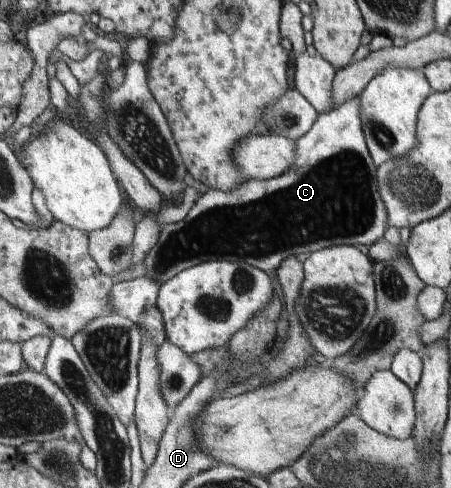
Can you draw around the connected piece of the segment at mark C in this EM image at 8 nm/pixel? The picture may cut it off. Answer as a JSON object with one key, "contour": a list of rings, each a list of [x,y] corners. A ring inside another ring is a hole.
{"contour":[[[352,98],[349,102],[342,104],[339,108],[330,109],[330,111],[322,112],[318,114],[316,121],[312,124],[312,127],[302,134],[297,140],[295,140],[295,155],[297,160],[293,161],[293,164],[280,175],[270,179],[246,179],[241,183],[241,186],[236,186],[230,191],[213,190],[209,189],[204,194],[199,195],[192,205],[190,211],[184,219],[178,222],[163,225],[161,232],[159,233],[158,241],[156,245],[146,254],[143,259],[144,277],[154,280],[157,284],[162,285],[173,278],[176,274],[180,274],[183,269],[198,265],[202,262],[209,262],[212,260],[220,261],[230,260],[231,262],[244,262],[251,266],[257,267],[262,271],[274,271],[279,268],[282,262],[290,256],[298,255],[298,253],[313,253],[315,251],[329,248],[332,246],[341,245],[367,245],[370,246],[378,239],[382,239],[384,232],[389,227],[388,223],[388,209],[386,209],[384,201],[381,199],[379,193],[379,187],[377,186],[377,166],[373,162],[373,158],[369,152],[369,146],[365,142],[365,134],[362,131],[361,117],[359,116],[360,110],[359,98]]]}

